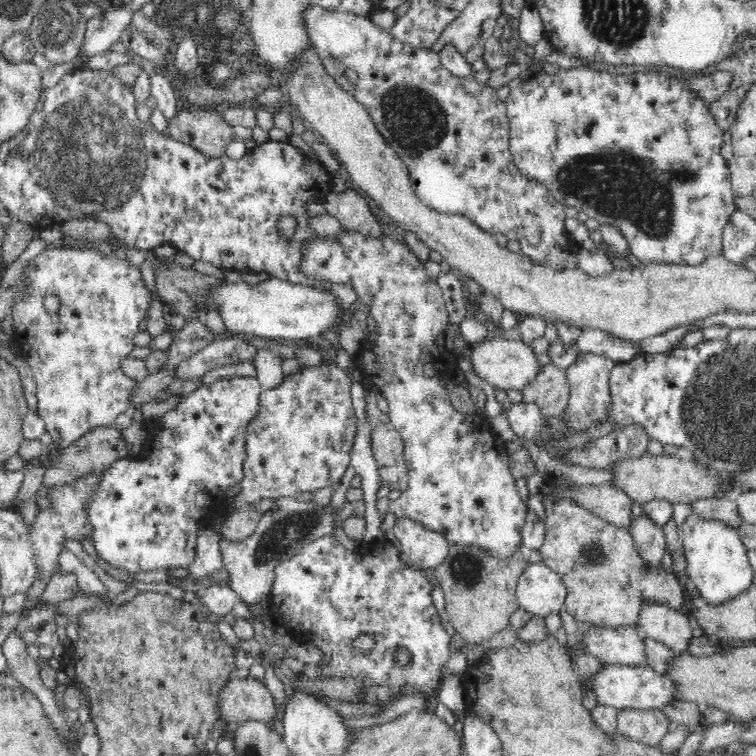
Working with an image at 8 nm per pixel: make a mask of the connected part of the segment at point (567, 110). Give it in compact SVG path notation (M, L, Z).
M589 66L566 67L556 74L532 74L528 82L511 89L505 100L508 119L508 145L512 161L520 174L540 184L566 208L575 207L580 212L594 218L600 224L616 226L628 241L629 252L640 261L660 261L667 263L688 263L697 265L705 258L720 255L723 249L723 230L730 216L735 212L735 193L731 186L729 163L722 158L721 148L724 130L716 123L711 105L688 83L688 79L674 76L672 72L631 72L629 74L610 74Z

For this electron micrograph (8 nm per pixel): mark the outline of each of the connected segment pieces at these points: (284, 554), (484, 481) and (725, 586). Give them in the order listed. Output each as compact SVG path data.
M296 497L278 500L278 505L266 512L259 521L256 532L242 541L234 541L221 537L219 551L224 570L228 574L228 586L238 595L240 601L258 604L262 598L270 594L275 580L276 565L284 559L295 555L299 548L316 538L334 533L340 522L340 511L332 516L332 508L316 504L315 501L299 501Z
M347 229L343 236L340 238L320 238L319 241L313 241L304 250L304 271L312 277L318 277L318 279L324 279L324 281L338 281L339 284L350 284L355 289L355 294L360 299L364 300L364 304L368 307L368 316L370 321L370 331L367 333L367 339L372 344L372 352L374 356L368 356L368 358L359 359L360 367L367 367L369 372L372 372L372 384L374 387L383 393L387 400L389 410L388 416L392 421L392 425L396 427L404 444L404 458L407 466L407 487L401 491L401 495L396 500L392 501L389 506L389 512L393 512L399 519L402 517L411 518L418 522L421 522L426 528L440 533L450 545L454 546L475 546L480 549L487 550L490 556L494 558L501 558L502 560L510 560L516 553L516 550L523 549L521 530L524 526L526 516L526 504L522 502L522 496L516 486L516 478L512 475L512 469L510 466L510 458L505 451L498 450L496 448L496 460L494 460L494 454L492 454L492 460L484 460L486 458L486 448L484 446L494 446L494 436L490 430L480 430L480 426L484 424L486 418L478 414L464 415L458 412L452 403L450 397L448 397L448 389L446 389L446 381L443 380L438 374L438 367L436 366L436 360L442 356L441 350L436 343L437 336L446 330L448 325L448 312L446 311L446 304L444 298L442 298L442 288L437 286L436 280L431 280L426 272L424 265L420 263L416 255L412 250L408 252L402 244L390 240L390 238L384 238L384 240L377 240L377 235L362 235Z
M692 512L681 526L681 535L686 572L703 604L713 609L720 608L751 587L754 582L754 570L737 528L726 526L719 520L705 519L702 515Z

